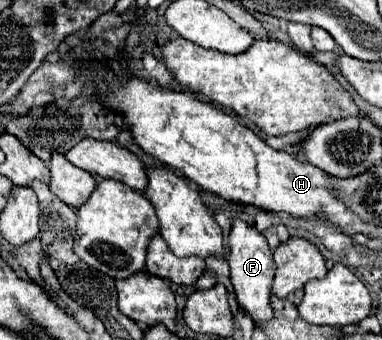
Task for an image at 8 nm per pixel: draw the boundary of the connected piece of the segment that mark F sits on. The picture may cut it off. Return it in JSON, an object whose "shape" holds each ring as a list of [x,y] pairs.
{"shape":[[[235,218],[231,222],[227,262],[231,266],[231,282],[233,282],[239,306],[243,306],[251,314],[255,324],[269,320],[273,316],[273,308],[269,304],[269,294],[271,294],[273,276],[275,276],[275,264],[273,264],[273,252],[267,244],[265,234],[261,234],[253,224],[249,224],[241,218]]]}

